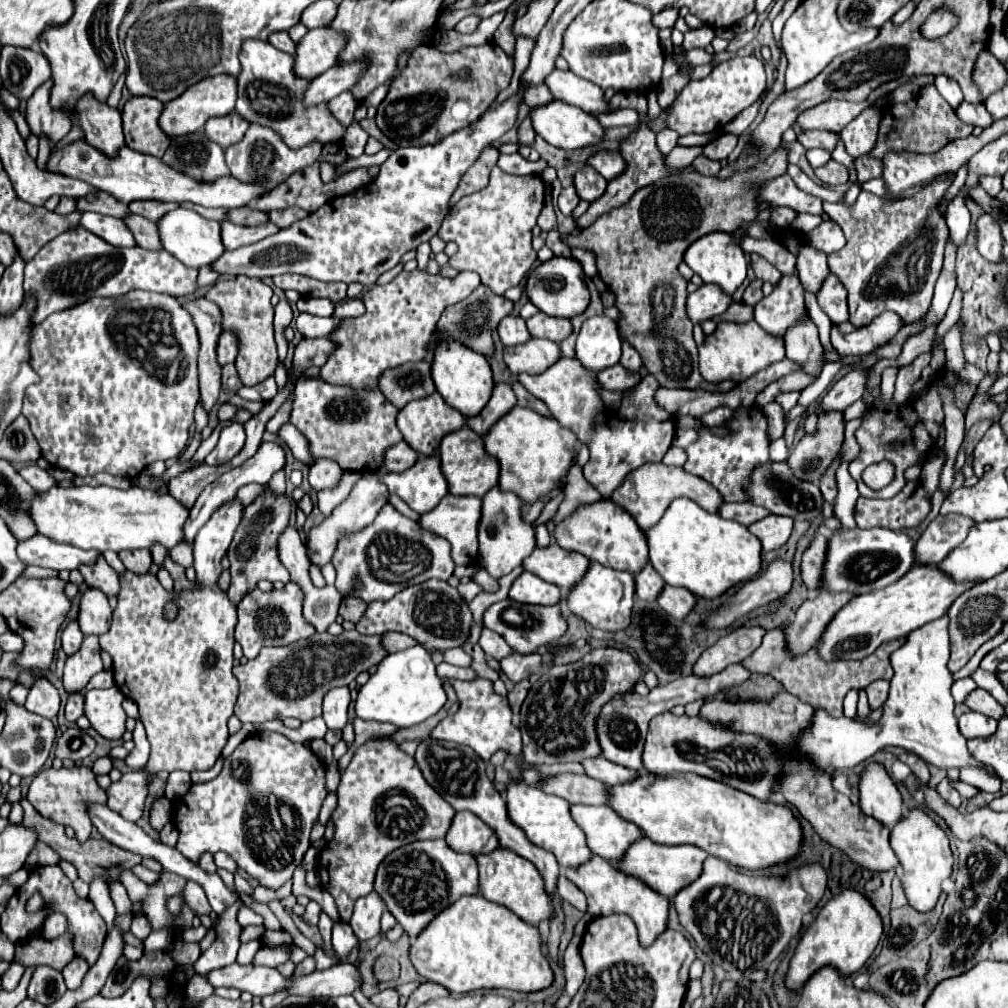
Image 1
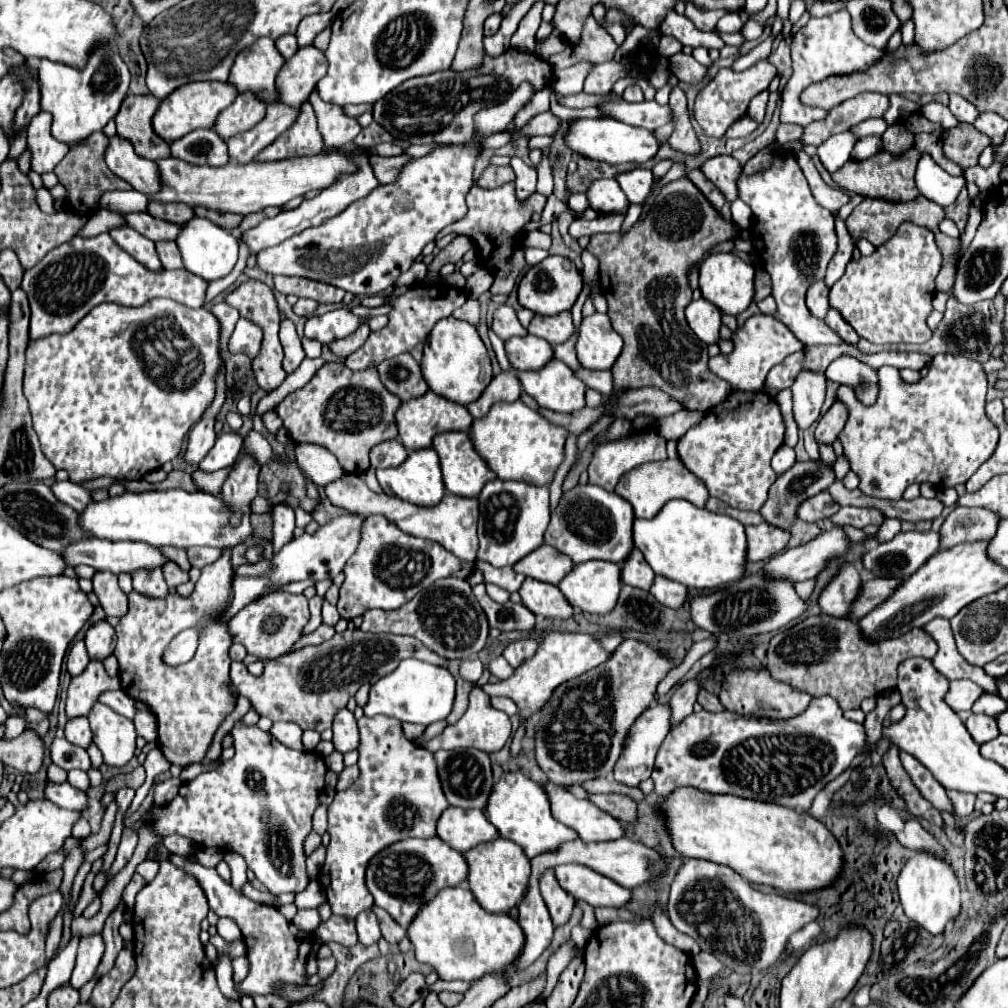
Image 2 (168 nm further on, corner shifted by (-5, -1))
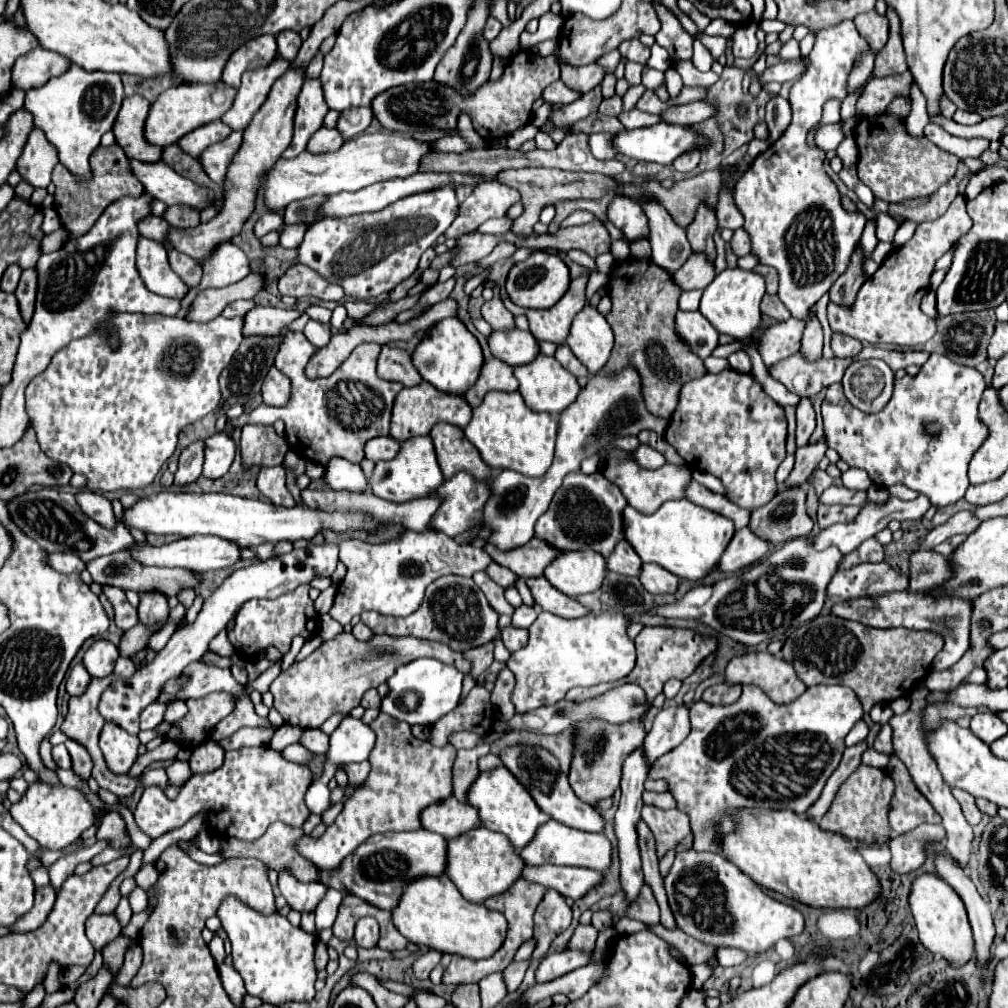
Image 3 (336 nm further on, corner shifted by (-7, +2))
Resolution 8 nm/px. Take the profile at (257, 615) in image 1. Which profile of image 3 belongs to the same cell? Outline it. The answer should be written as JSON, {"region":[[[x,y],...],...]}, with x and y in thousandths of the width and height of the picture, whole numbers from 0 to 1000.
{"region":[[[296,580],[292,586],[286,586],[274,594],[248,594],[242,598],[234,610],[234,622],[226,628],[234,646],[250,656],[252,650],[262,646],[264,642],[272,640],[276,646],[286,648],[288,638],[294,630],[308,634],[313,628],[313,608],[310,604],[310,594],[306,592],[308,580]]]}

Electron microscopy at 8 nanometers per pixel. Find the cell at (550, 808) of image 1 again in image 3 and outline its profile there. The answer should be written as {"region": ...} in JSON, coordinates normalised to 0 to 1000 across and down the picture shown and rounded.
{"region":[[[500,759],[490,761],[486,765],[478,765],[474,769],[474,773],[466,779],[462,791],[464,791],[464,797],[474,803],[474,811],[476,811],[478,818],[488,824],[500,826],[510,842],[522,840],[522,836],[532,826],[532,820],[536,820],[536,816],[544,814],[544,809],[540,809],[532,801],[532,797],[526,793],[524,785],[520,785],[520,781],[516,781],[512,771]]]}

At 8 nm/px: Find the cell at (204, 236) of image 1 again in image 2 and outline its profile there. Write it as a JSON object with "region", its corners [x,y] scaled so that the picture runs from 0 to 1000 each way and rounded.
{"region":[[[192,214],[190,218],[187,218],[181,224],[181,228],[179,228],[177,236],[175,236],[175,242],[179,246],[183,266],[188,268],[190,272],[196,272],[198,276],[202,276],[206,280],[224,274],[232,266],[232,262],[236,258],[236,238],[224,226],[214,224],[206,216]]]}

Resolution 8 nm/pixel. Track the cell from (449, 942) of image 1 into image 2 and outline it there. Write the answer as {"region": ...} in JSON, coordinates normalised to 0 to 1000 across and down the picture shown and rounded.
{"region":[[[462,879],[438,883],[431,895],[425,895],[411,917],[405,921],[413,952],[429,958],[438,972],[472,974],[482,966],[500,966],[510,958],[520,940],[520,925],[504,907],[486,907]]]}

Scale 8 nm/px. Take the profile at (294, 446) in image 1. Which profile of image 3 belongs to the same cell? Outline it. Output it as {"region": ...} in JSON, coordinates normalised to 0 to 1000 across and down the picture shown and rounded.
{"region":[[[329,455],[323,463],[323,477],[331,487],[361,489],[365,487],[365,475],[361,473],[357,461],[343,455]]]}

